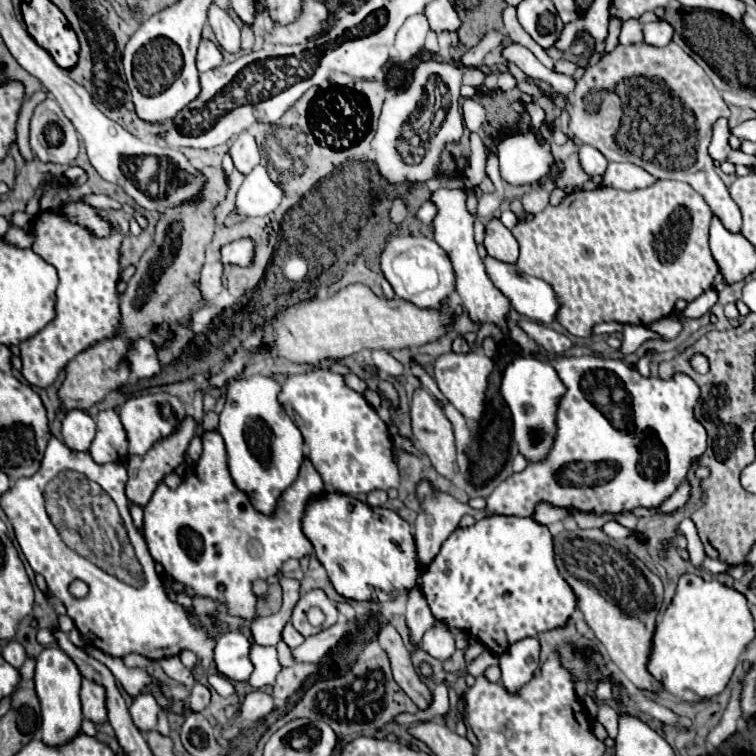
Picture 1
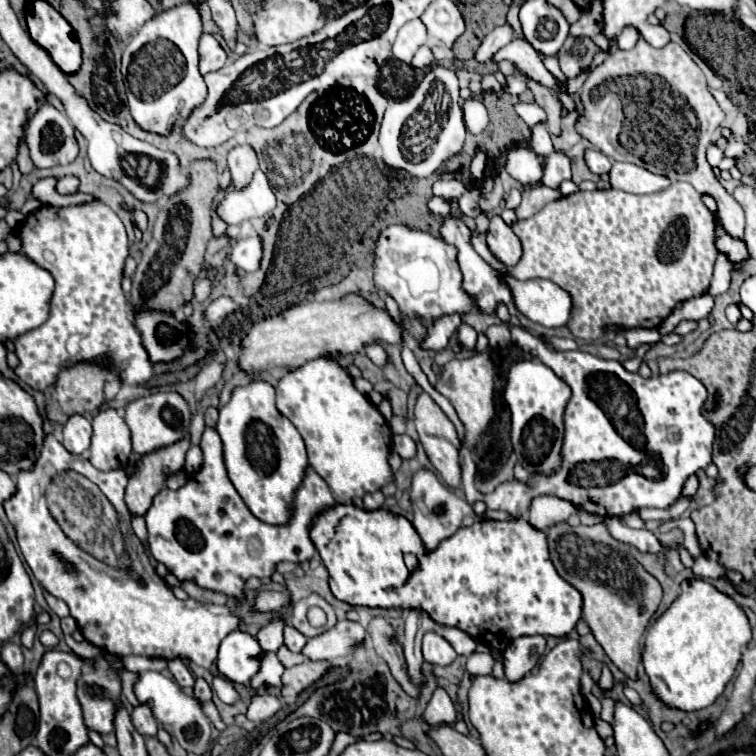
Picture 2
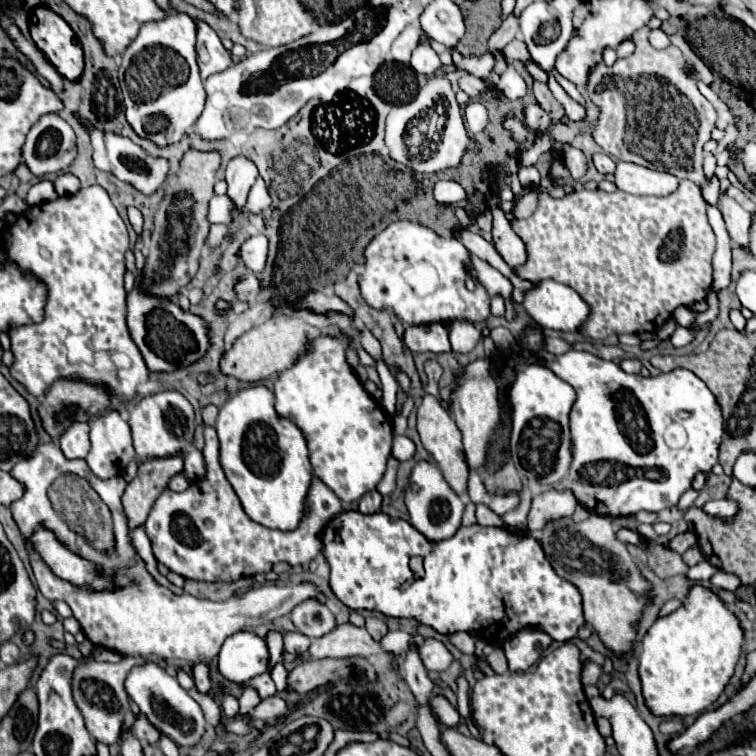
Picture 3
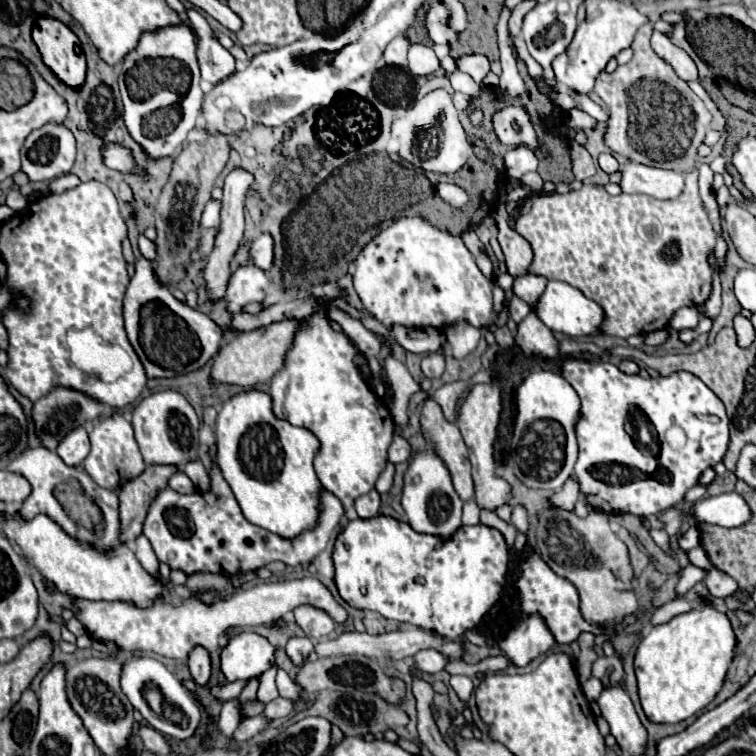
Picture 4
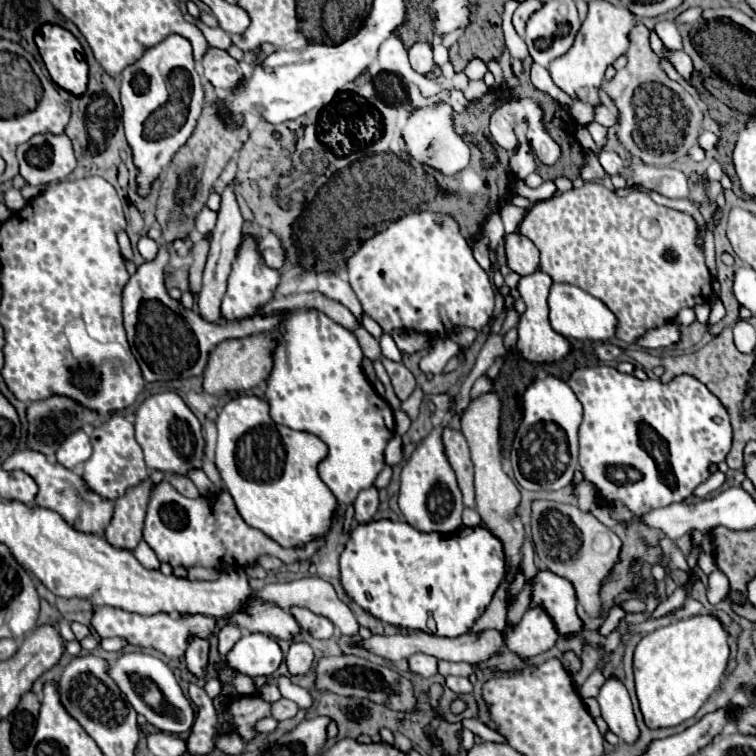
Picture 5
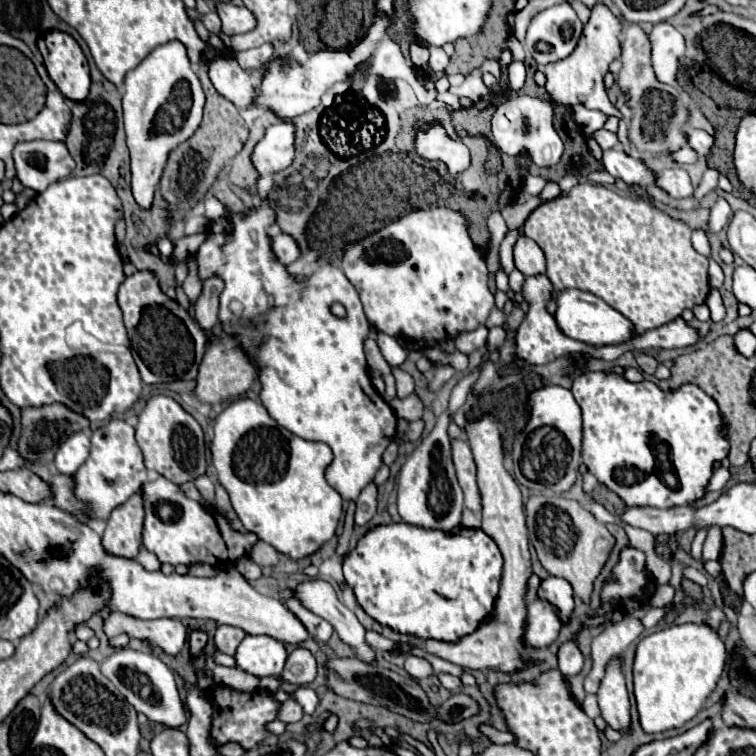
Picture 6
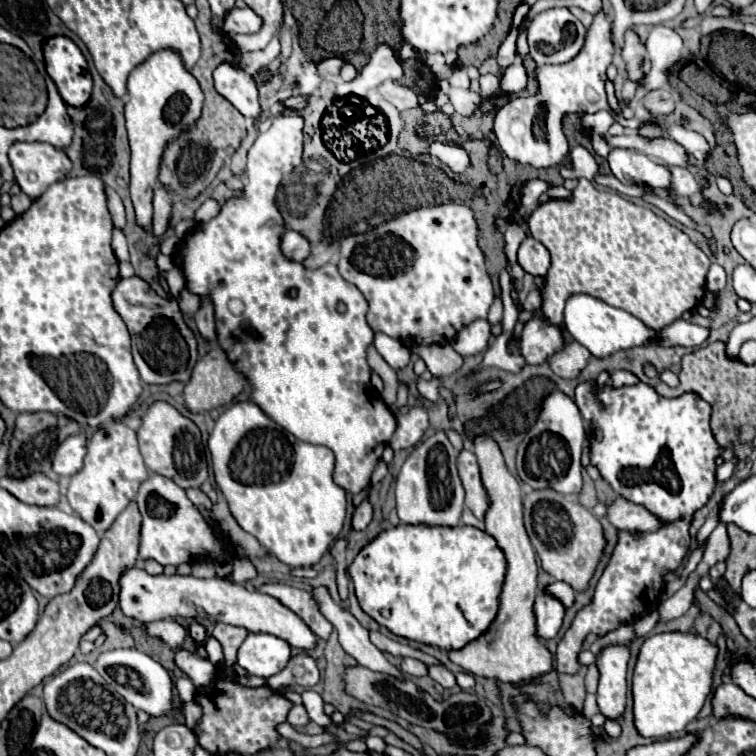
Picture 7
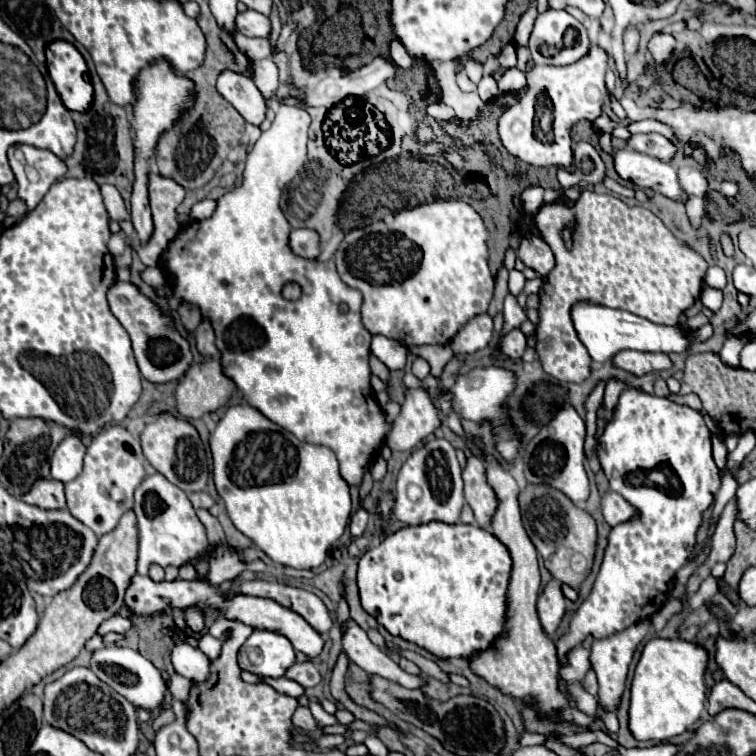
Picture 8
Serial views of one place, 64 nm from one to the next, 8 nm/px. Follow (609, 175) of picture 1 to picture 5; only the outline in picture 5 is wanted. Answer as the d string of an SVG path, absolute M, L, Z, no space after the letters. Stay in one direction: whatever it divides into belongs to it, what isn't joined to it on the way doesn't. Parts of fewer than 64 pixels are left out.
M642 162L630 164L632 172L626 178L628 186L642 184L648 190L656 190L662 196L668 198L688 198L688 178L684 172L676 168L660 168L660 166L646 166Z

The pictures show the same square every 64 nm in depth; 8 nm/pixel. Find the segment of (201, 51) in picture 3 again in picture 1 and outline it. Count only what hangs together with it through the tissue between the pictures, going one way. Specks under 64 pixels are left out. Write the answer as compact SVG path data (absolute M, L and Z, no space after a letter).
M202 40L200 48L198 48L198 56L196 56L198 70L206 72L206 70L212 70L212 68L218 68L222 62L224 62L224 56L222 56L220 46L212 40Z

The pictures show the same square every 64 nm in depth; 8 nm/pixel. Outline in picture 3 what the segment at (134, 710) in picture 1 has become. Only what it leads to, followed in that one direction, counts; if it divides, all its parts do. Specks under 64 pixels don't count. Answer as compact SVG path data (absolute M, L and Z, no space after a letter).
M140 714L138 720L134 722L134 734L140 742L146 742L146 744L152 744L152 746L158 746L160 742L160 732Z

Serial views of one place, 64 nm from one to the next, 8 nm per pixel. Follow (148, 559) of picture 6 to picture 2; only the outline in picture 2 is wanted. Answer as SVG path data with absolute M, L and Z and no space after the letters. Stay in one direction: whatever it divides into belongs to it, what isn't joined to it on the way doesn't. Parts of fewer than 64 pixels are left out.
M134 516L132 518L132 530L134 530L134 534L140 538L140 542L144 544L144 548L148 550L148 534L146 534L146 522L144 522L144 518L142 516Z

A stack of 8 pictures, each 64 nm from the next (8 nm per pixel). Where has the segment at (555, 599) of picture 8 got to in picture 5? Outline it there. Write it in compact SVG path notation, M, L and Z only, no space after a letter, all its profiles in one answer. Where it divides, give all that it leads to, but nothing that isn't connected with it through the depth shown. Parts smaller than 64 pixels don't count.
M540 606L528 608L522 620L512 626L512 630L506 628L504 632L506 646L520 658L530 658L550 650L556 644L558 636L560 634L556 630L554 620Z

